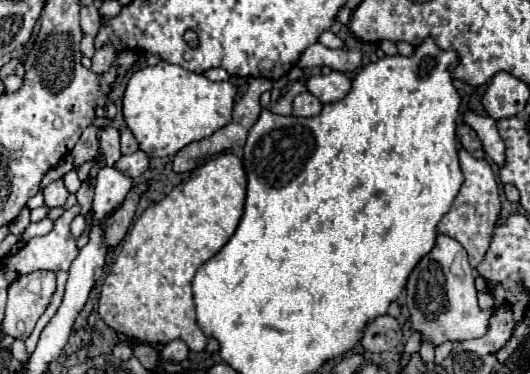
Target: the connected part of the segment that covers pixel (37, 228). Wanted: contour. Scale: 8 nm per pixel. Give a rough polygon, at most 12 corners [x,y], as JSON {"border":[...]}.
{"border":[[52,219],[30,223],[22,233],[28,241],[34,235],[48,235],[54,229]]}

